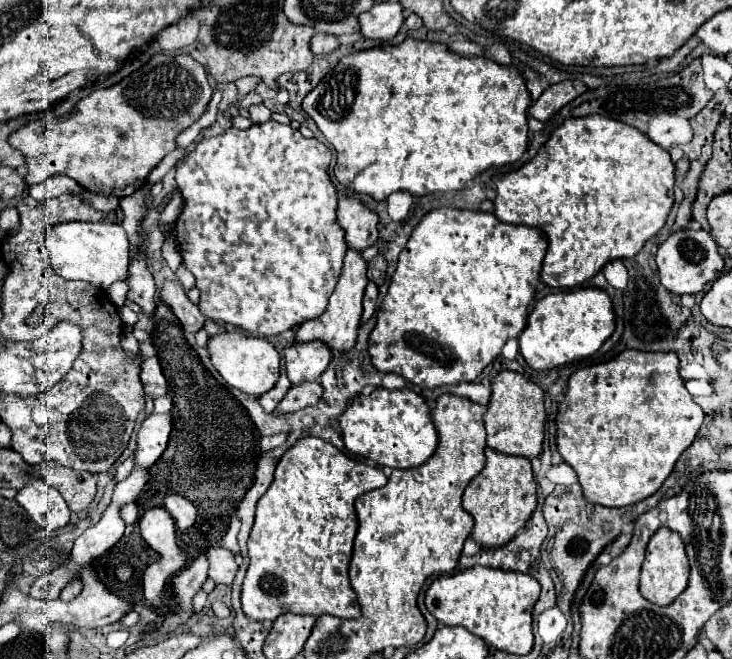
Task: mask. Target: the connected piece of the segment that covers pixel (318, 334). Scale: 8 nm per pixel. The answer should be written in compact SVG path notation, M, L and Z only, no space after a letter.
M348 249L346 257L344 257L344 267L342 267L338 285L336 285L334 293L330 295L326 311L320 317L304 321L296 331L296 341L320 339L332 351L342 351L342 353L350 351L354 347L356 335L358 335L358 325L360 325L360 317L362 317L362 297L364 297L366 285L368 285L368 277L366 277L366 261L364 261L364 257L360 255L360 251Z

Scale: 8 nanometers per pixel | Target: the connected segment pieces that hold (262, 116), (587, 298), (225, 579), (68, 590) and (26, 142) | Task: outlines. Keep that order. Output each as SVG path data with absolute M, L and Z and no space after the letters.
M264 103L250 107L250 119L252 119L252 123L266 123L266 121L270 121L270 117L272 117L272 111Z
M596 287L554 293L540 299L528 315L526 329L520 333L520 353L534 371L550 371L572 361L594 355L614 333L614 309L608 293Z
M210 547L208 549L208 563L210 563L208 577L214 583L230 585L234 581L234 575L238 571L238 563L236 563L234 555L228 549L224 549L224 547Z
M80 577L72 579L72 581L64 587L64 601L72 601L74 597L78 597L78 595L80 595L80 591L82 591L82 589L84 589L84 585L82 585Z
M154 55L144 67L122 79L110 89L98 89L84 97L76 109L64 119L40 119L24 125L20 131L10 135L10 145L22 151L28 175L26 183L36 185L50 175L62 173L72 177L78 185L92 193L112 193L128 197L136 193L148 179L150 171L176 149L176 137L196 123L208 109L212 99L212 87L208 85L204 67L190 55Z

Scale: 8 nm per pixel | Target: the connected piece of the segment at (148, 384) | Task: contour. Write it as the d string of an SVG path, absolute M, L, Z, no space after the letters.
M156 357L142 361L140 379L142 379L142 385L144 385L144 393L148 397L156 399L156 397L162 397L162 395L168 393L168 383L162 375L162 367L160 367L160 361Z

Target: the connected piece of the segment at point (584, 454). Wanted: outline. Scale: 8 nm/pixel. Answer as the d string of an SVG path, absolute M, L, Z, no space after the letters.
M622 351L618 357L614 357L612 361L600 363L600 365L592 365L592 367L584 367L578 369L576 373L572 373L570 381L568 381L568 391L564 395L564 399L558 405L558 415L556 415L556 443L558 443L558 451L562 455L562 459L576 471L578 481L582 485L582 493L590 503L598 503L604 507L628 507L634 505L650 495L654 495L660 485L664 483L664 479L670 475L670 471L674 469L674 463L678 461L678 457L682 455L684 449L688 449L702 425L702 409L694 403L692 395L688 393L688 389L684 387L682 377L678 375L678 357L676 353L638 353L638 351Z

